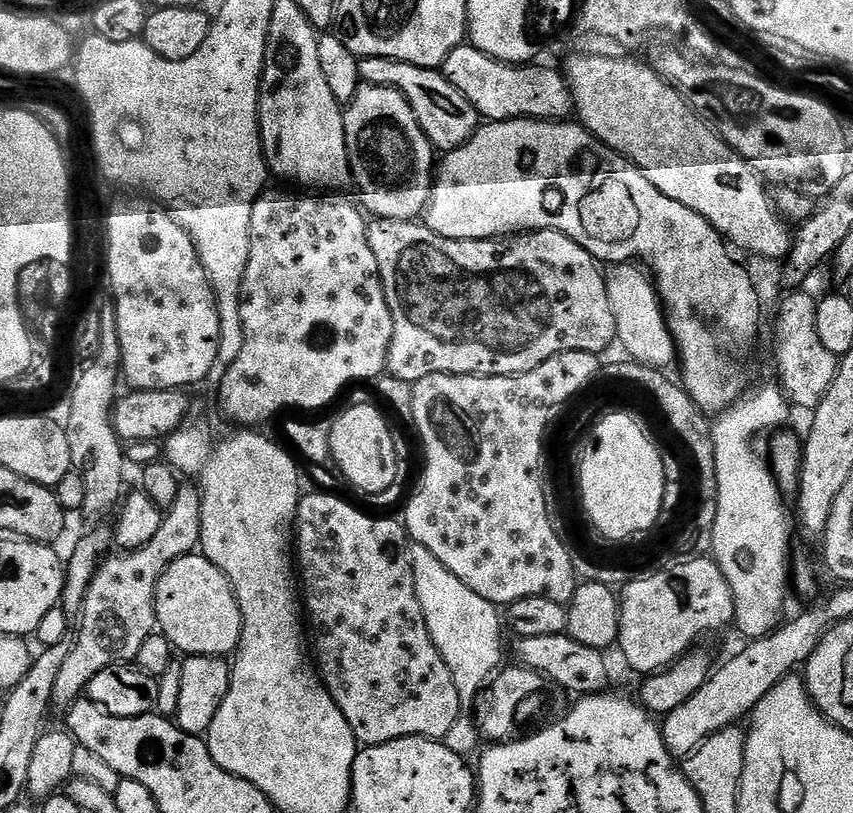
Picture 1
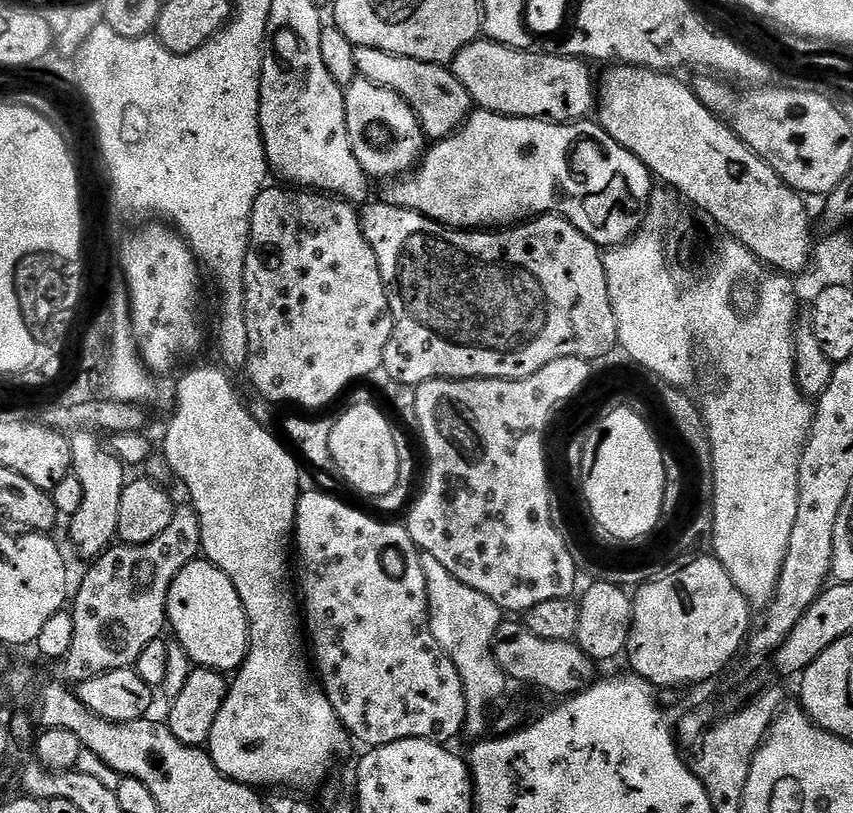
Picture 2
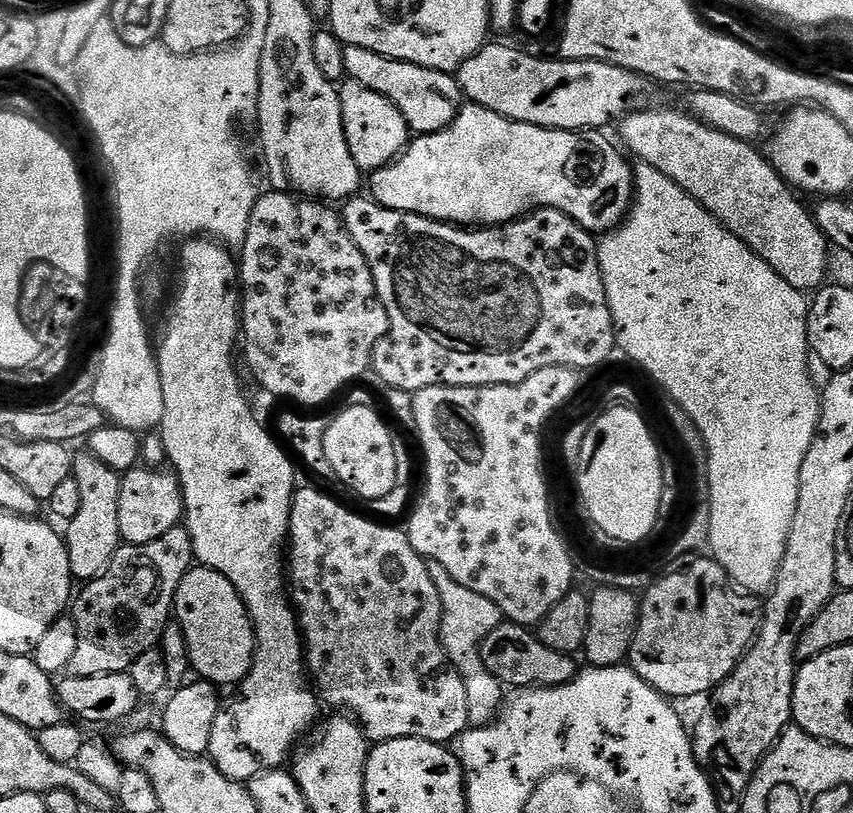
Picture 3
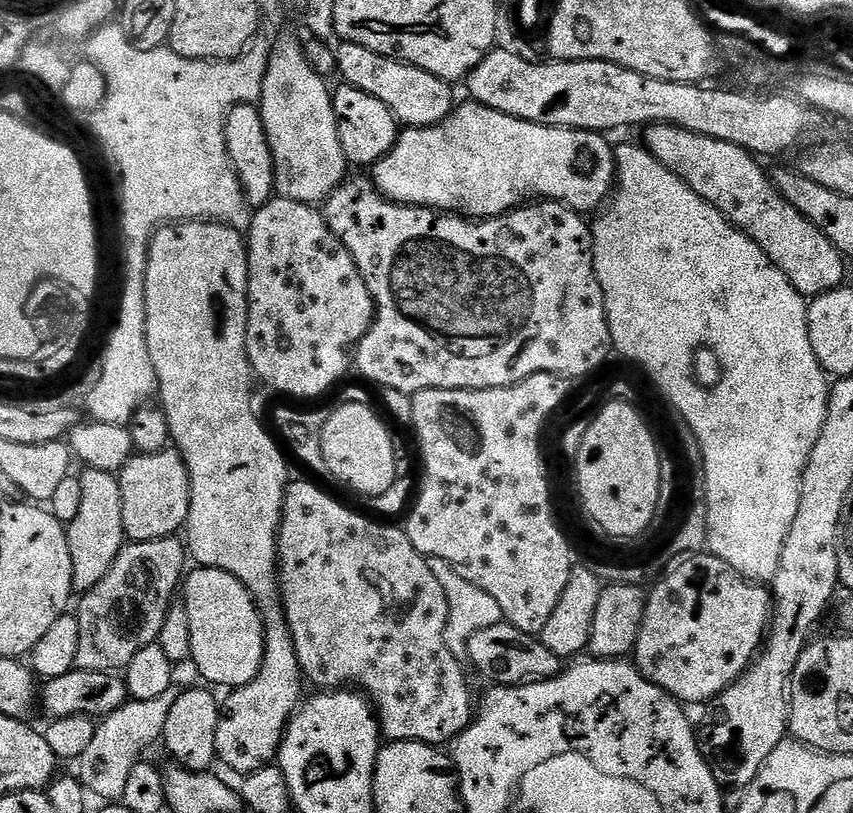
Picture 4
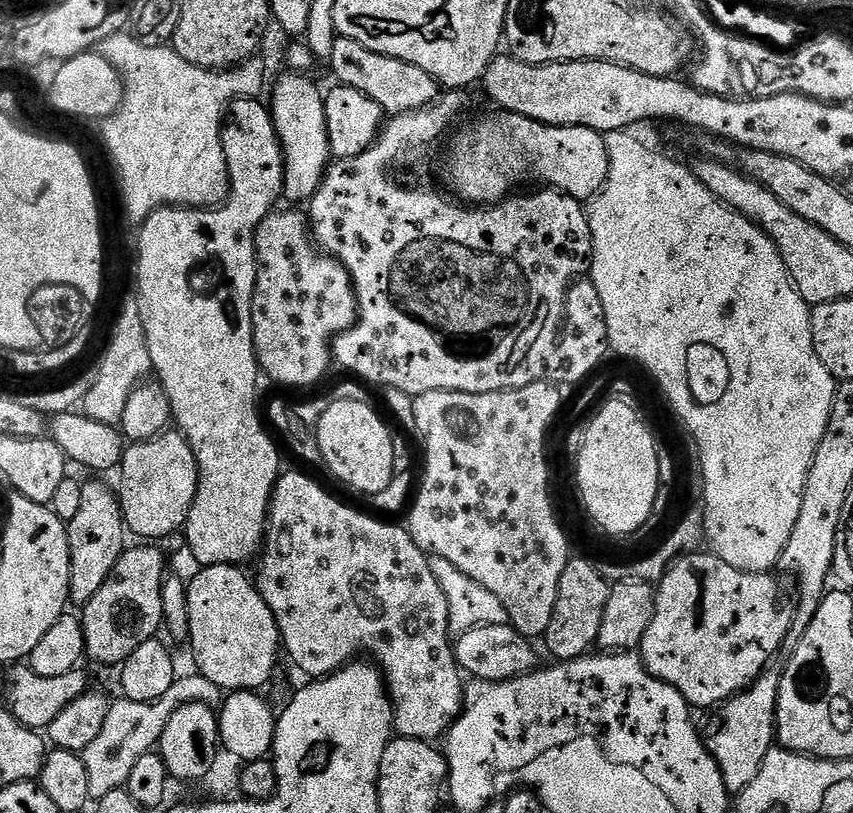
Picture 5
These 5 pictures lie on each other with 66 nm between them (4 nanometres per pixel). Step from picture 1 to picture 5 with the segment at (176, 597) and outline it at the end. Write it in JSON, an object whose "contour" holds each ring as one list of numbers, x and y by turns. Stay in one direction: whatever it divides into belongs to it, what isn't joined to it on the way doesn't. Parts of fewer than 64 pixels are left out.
{"contour":[[209,564,199,569,193,580,187,581,190,606,190,630,188,640,192,644,192,656,196,659,199,675,205,676,214,686,229,693,260,690,276,668,276,655,281,655,282,641,270,606,260,597,251,579,243,576,239,567,231,564]]}

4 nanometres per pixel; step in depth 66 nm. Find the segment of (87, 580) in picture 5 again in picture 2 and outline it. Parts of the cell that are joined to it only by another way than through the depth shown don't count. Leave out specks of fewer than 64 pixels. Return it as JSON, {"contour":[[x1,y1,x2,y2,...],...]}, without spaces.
{"contour":[[92,430,73,432,70,436,71,475,82,482,82,507,67,521,68,536,77,554,85,556,88,562,108,551,117,539,118,510,122,507,122,490,126,483,126,465,107,443,100,444,99,438]]}

